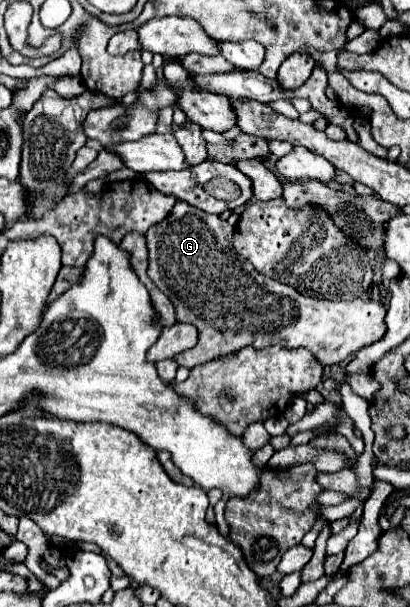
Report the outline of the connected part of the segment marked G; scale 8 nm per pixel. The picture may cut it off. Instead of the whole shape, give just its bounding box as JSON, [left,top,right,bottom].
[147,200,385,368]

